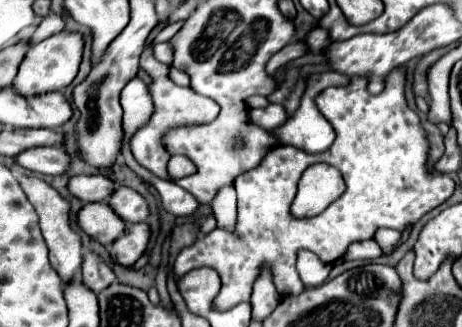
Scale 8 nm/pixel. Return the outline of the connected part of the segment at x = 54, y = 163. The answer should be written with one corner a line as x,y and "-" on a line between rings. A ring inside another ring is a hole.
41,146
41,148
31,148
27,152
21,152
17,156
17,162
31,172
61,176
67,172
71,164
71,156
61,148

